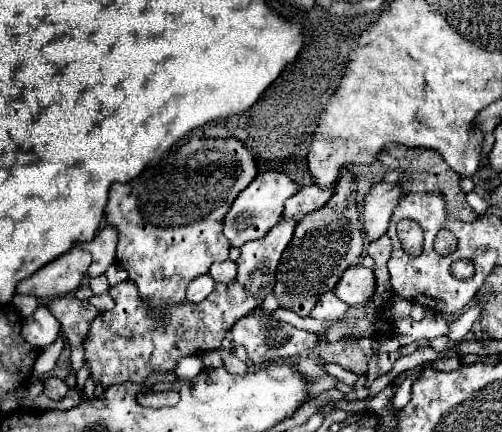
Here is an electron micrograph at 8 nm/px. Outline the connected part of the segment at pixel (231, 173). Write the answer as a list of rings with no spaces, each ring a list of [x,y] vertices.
[[[193,137],[175,153],[165,155],[155,165],[149,165],[139,177],[131,179],[129,183],[113,183],[109,191],[109,203],[105,207],[105,221],[107,225],[115,225],[119,229],[117,263],[129,271],[129,279],[137,285],[141,299],[151,305],[153,315],[157,315],[155,305],[185,303],[187,285],[195,277],[209,273],[209,267],[215,261],[229,259],[231,245],[223,235],[223,219],[233,199],[237,199],[237,195],[255,179],[255,175],[255,157],[237,137]]]

